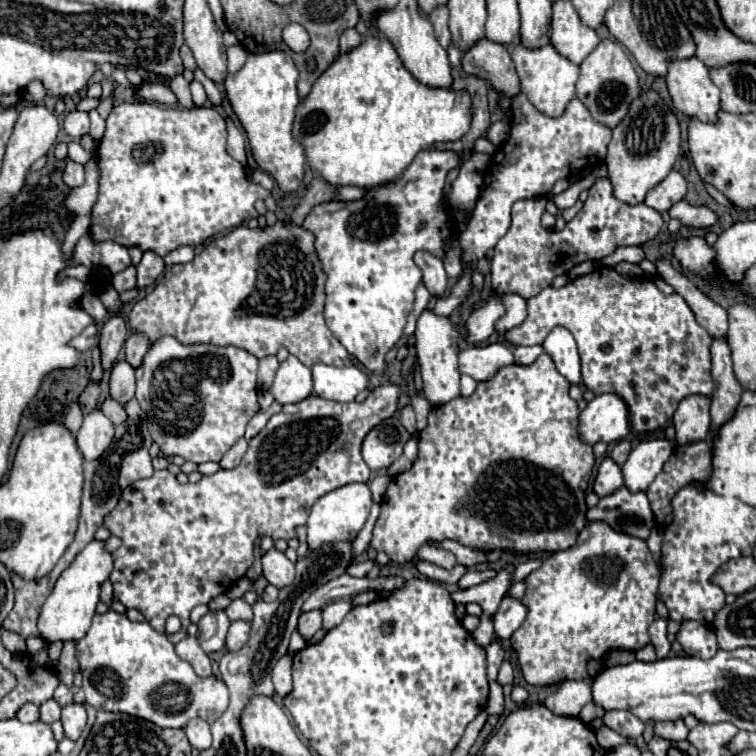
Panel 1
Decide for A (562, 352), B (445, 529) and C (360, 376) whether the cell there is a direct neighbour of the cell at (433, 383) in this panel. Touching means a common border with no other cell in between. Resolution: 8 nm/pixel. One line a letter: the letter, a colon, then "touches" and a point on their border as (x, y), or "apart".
A: apart
B: touches (446, 402)
C: apart

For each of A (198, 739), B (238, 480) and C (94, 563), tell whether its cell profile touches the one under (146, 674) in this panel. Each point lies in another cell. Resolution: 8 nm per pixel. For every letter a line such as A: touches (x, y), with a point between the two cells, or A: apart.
A: touches (197, 717)
B: touches (152, 627)
C: touches (88, 628)

